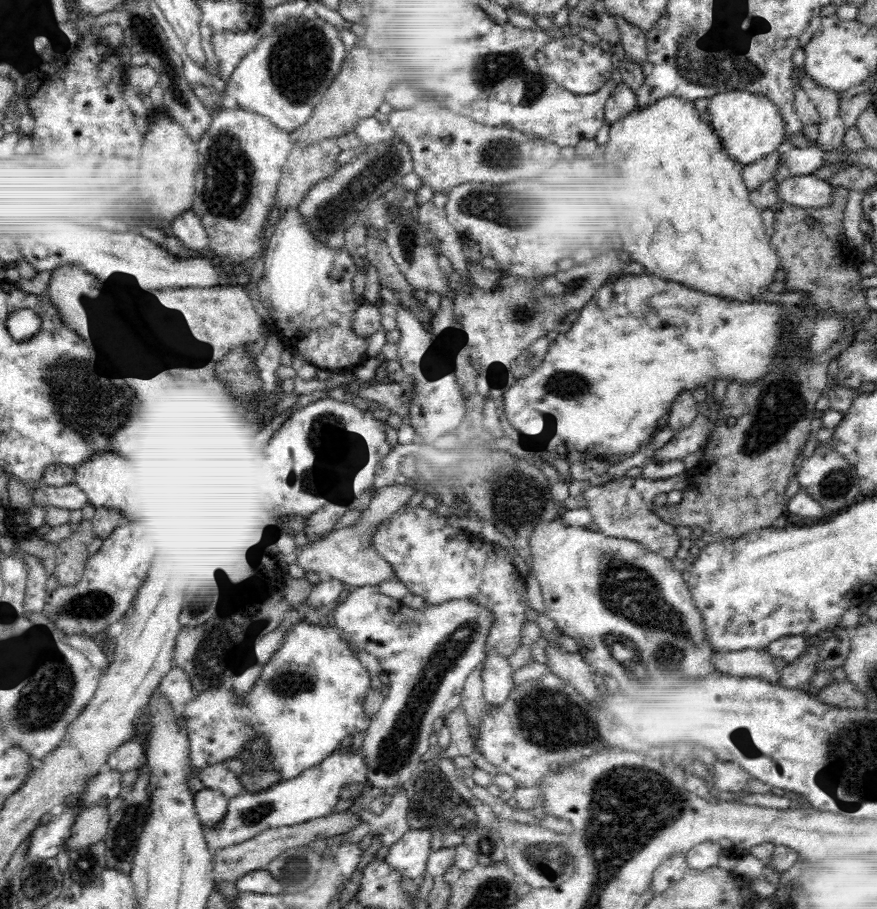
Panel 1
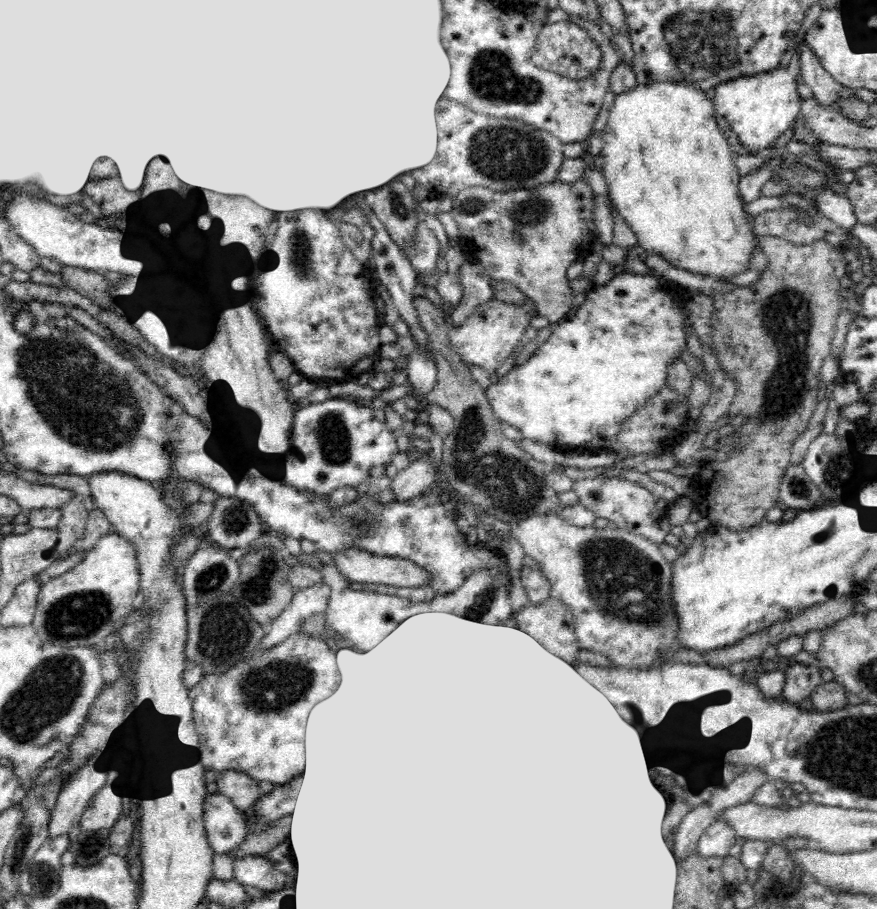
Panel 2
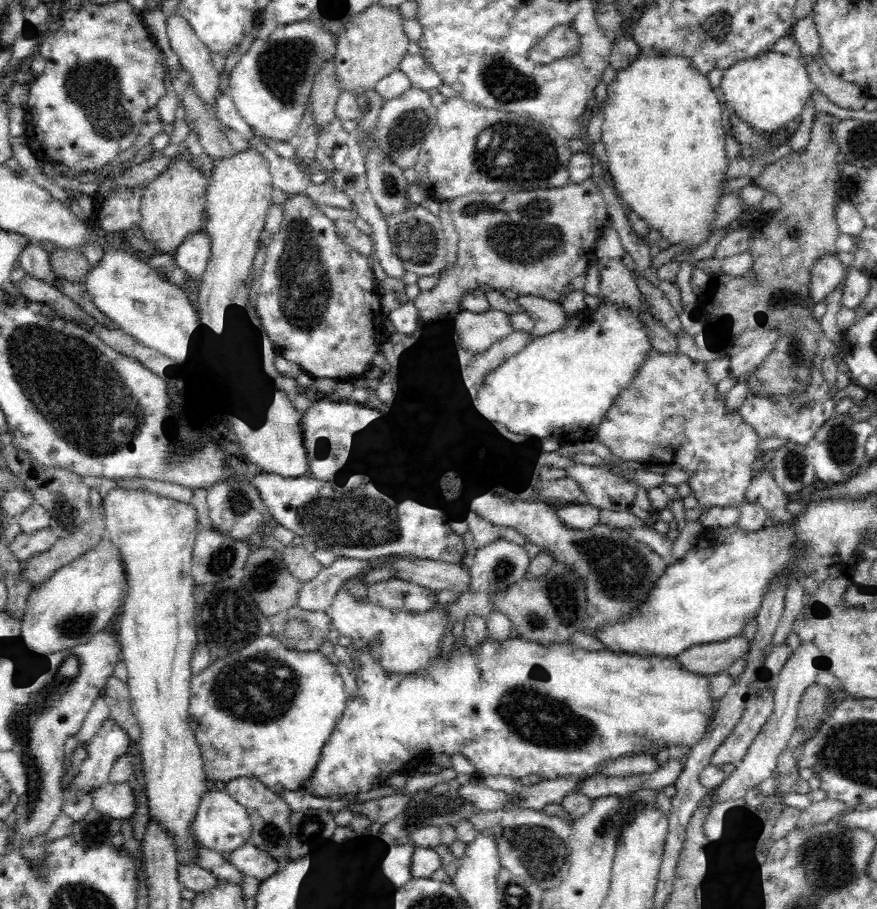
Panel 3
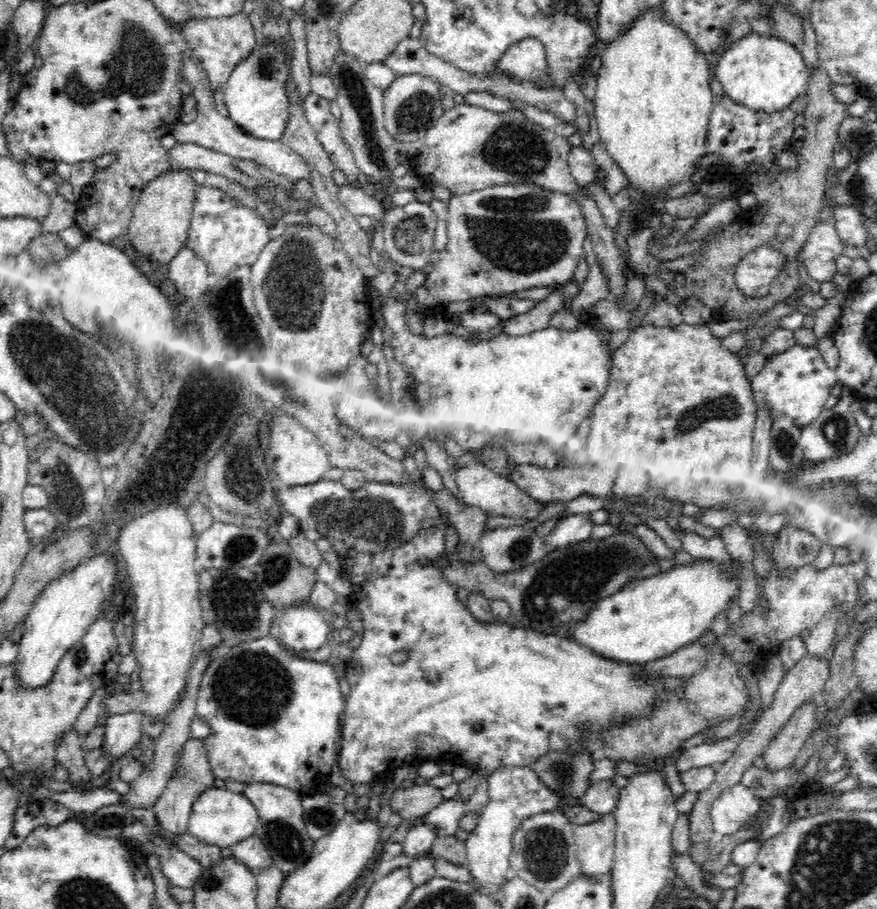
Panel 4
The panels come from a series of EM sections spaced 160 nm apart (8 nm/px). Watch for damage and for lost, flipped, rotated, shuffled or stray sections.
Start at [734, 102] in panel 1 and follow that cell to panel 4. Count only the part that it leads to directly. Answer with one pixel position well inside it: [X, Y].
[765, 74]

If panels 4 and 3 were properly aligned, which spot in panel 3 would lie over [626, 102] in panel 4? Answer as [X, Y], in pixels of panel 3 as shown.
[632, 104]

